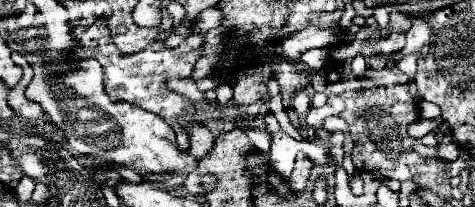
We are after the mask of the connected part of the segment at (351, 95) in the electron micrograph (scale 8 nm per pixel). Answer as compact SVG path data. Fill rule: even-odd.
M387 67L381 70L370 68L370 71L372 76L367 78L366 88L348 79L327 83L325 92L330 92L329 99L324 107L308 111L306 117L308 127L322 129L322 121L329 116L344 119L354 139L352 163L358 173L366 171L378 175L380 179L414 181L420 189L430 189L430 191L438 191L438 183L448 185L450 175L438 171L438 165L442 161L426 159L412 149L412 143L416 143L416 139L408 135L408 125L418 121L420 113L418 113L418 103L406 91L408 76L401 72L397 74ZM331 97L337 97L338 100L333 100Z

